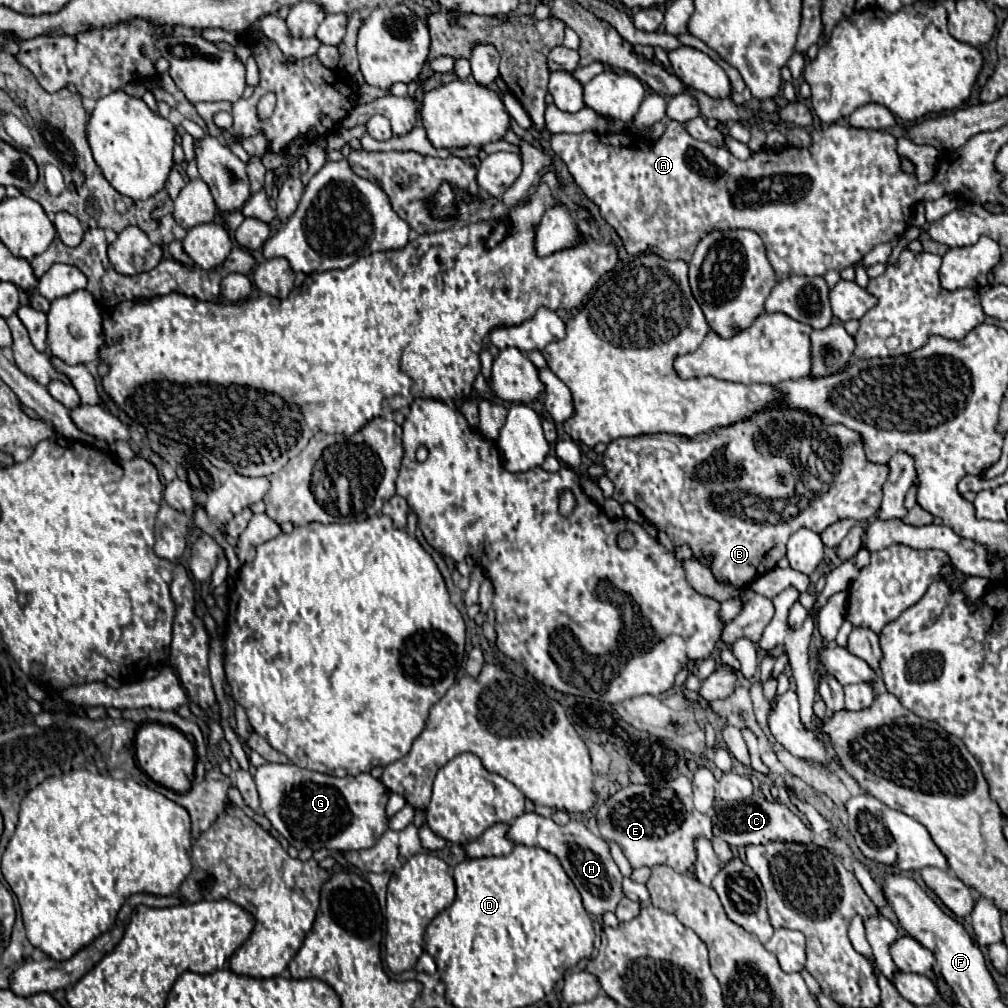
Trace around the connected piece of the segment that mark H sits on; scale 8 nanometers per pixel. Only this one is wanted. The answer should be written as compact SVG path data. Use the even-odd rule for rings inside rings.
M536 812L522 814L510 824L508 838L514 844L542 848L542 850L554 854L560 860L560 864L564 866L564 870L570 876L570 880L574 882L574 886L578 888L578 892L582 894L584 908L590 914L602 916L604 912L616 910L616 904L624 896L624 892L622 892L622 878L624 876L618 870L618 866L610 854L608 842L604 838L592 834L584 822L570 820L568 824L558 826L552 818L542 818Z

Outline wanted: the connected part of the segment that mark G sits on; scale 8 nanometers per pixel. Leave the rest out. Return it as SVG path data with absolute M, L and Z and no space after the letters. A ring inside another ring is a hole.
M266 762L256 768L254 780L258 786L260 808L264 816L298 850L364 850L372 848L388 828L388 818L384 810L390 794L384 784L370 774L336 778L298 768L294 764Z

